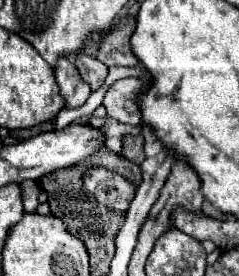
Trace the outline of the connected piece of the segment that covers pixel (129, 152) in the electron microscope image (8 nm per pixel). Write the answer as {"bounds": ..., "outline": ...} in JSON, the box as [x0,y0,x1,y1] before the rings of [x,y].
{"bounds":[120,134,146,162],"outline":[[[126,134],[122,138],[122,152],[120,152],[124,158],[132,160],[132,162],[142,162],[146,158],[144,154],[144,136],[142,134]]]}

